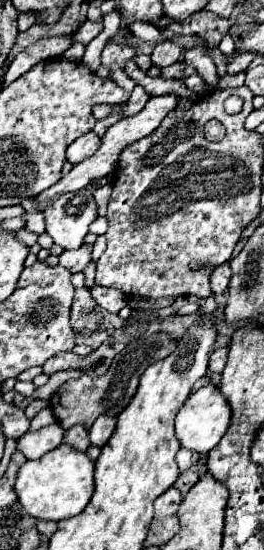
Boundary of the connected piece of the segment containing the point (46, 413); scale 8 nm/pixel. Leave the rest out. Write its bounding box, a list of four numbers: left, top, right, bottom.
[30,407,56,431]

